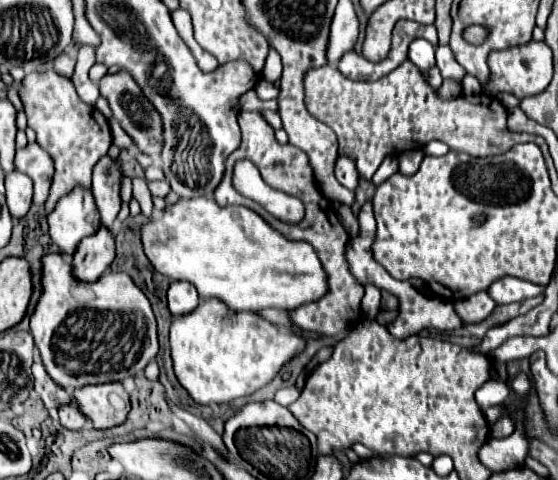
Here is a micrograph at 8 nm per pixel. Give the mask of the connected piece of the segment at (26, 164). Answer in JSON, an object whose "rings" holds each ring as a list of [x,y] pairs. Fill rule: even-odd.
{"rings":[[[28,144],[16,150],[16,170],[28,174],[34,180],[34,204],[42,206],[48,198],[48,190],[54,176],[54,160],[38,144]]]}

